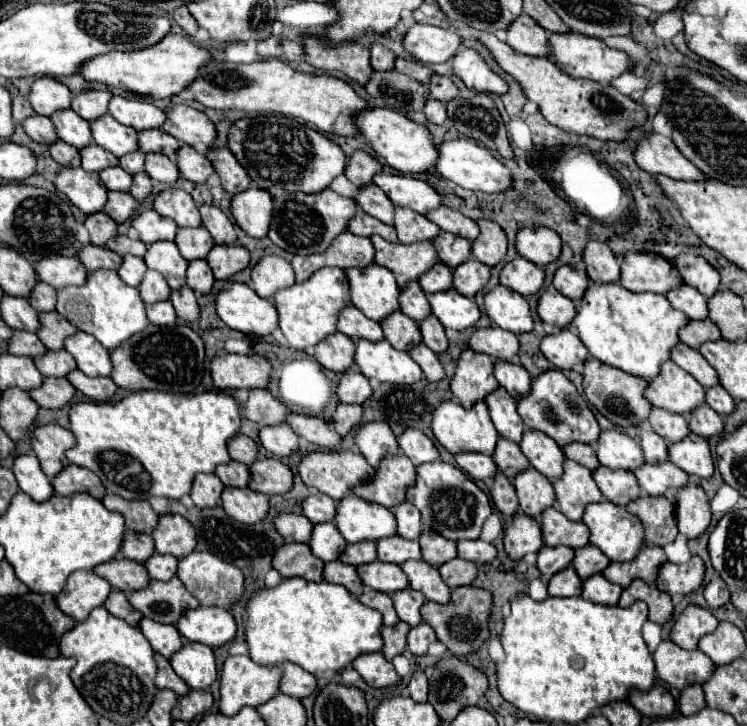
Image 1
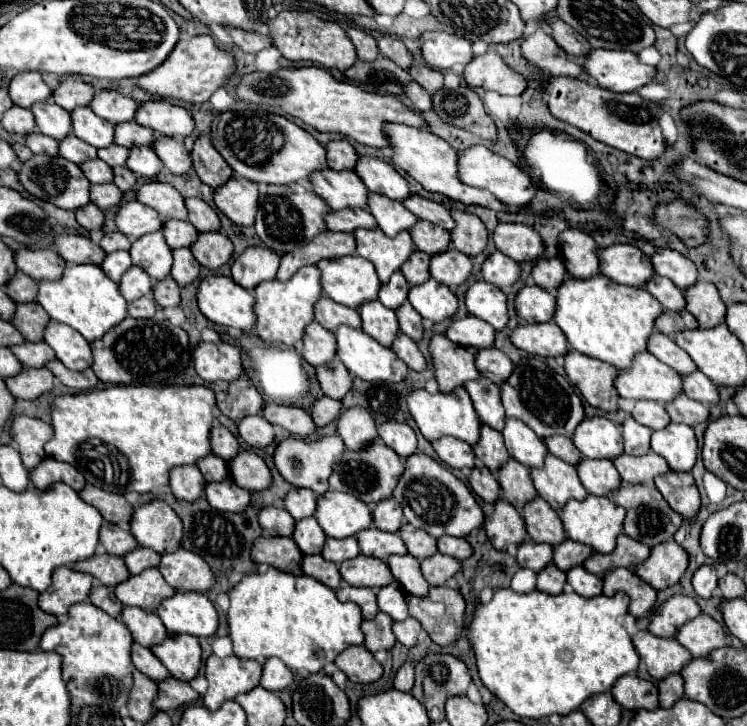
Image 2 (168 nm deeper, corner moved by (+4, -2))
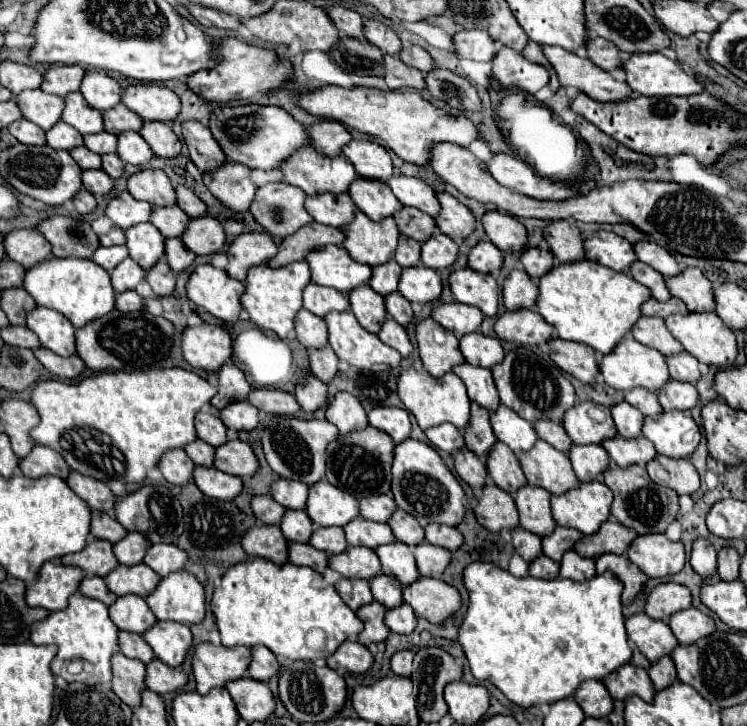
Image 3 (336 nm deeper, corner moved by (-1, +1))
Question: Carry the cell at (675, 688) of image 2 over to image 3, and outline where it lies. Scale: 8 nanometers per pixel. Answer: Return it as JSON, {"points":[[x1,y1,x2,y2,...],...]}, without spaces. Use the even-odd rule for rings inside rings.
{"points":[[663,656,661,660,653,662,651,668,647,670,655,690,663,690,667,686,671,686,673,682,677,682,677,676,675,676,675,664,669,656]]}

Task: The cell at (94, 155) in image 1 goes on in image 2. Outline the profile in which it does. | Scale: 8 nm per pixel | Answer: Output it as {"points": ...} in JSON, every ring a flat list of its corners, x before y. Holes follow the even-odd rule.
{"points":[[68,135,66,139,60,141,60,155,76,165,88,161,88,159,98,159,98,149,84,143,82,139,76,139,74,135]]}

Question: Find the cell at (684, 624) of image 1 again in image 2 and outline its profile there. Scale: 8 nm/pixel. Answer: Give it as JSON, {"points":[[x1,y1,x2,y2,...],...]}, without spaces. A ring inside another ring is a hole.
{"points":[[674,595,670,597,654,615,650,623,650,633,666,639,674,639,676,631,688,623,692,617,696,619,702,613,698,603,692,597,686,595]]}

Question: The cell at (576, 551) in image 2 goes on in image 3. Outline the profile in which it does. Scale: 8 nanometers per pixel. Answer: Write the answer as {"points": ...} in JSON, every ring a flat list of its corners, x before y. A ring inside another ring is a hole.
{"points":[[555,526,553,534,541,538,541,540,543,540,543,544,541,544,543,554,549,556,551,560,559,562,561,556,563,556,563,552,565,552,565,550,571,550,573,544,575,544,581,536,583,536,583,534,577,532,577,530,573,530,573,528,561,528,561,526]]}

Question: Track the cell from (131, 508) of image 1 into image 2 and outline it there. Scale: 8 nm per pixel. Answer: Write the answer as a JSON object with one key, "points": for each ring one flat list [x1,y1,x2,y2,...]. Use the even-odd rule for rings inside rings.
{"points":[[86,485,84,491,80,491,80,497,86,503,94,505,104,515,104,519,114,523,114,525,126,525,132,519,134,507,126,501,124,495,108,493,108,491,102,491,98,487]]}

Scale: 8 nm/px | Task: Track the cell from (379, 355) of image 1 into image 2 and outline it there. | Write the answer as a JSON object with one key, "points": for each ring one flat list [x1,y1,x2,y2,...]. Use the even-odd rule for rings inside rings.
{"points":[[344,325,336,331,336,341,340,361,354,377,396,383,408,375,408,365,364,331]]}

